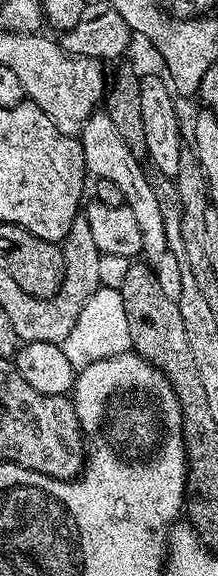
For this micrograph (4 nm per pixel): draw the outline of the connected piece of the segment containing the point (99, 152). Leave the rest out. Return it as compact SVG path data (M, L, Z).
M94 111L84 122L80 139L89 175L100 180L116 182L116 186L120 186L126 199L126 207L132 210L132 215L135 216L140 226L141 255L147 261L157 261L160 254L168 250L164 234L164 214L160 214L160 202L154 193L151 177L146 177L146 172L142 169L143 161L134 156L130 147L124 142L124 138L120 138L120 133L116 130L116 125L112 123L109 111Z

